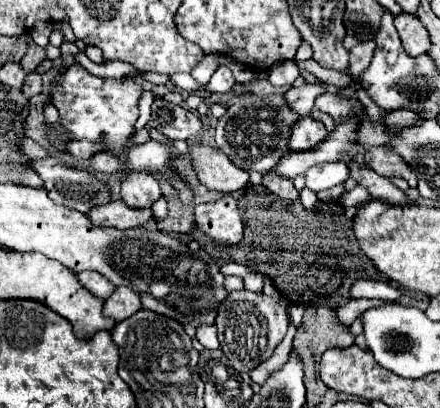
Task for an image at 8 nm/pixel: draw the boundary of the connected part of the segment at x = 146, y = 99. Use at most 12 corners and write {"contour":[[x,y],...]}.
{"contour":[[145,91],[139,99],[139,119],[137,129],[147,125],[149,109],[153,97],[151,91]]}

